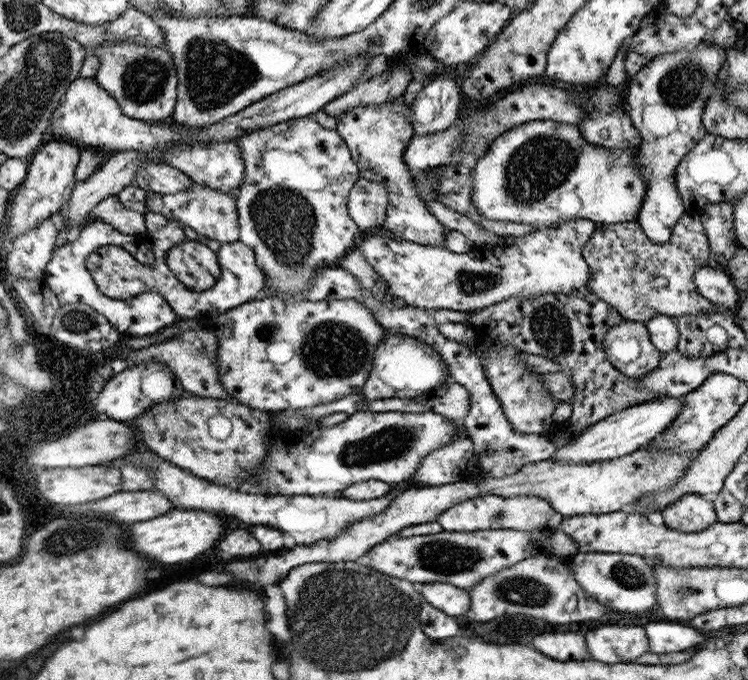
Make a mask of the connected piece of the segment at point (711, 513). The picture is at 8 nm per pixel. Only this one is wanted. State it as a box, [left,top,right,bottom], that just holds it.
[661,494,718,532]

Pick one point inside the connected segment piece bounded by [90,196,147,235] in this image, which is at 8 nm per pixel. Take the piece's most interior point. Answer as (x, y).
(110, 210)

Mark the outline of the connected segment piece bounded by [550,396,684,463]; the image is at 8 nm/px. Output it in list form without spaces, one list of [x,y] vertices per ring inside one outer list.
[[[683,396],[666,397],[666,399],[658,398],[656,401],[632,405],[625,408],[624,411],[611,414],[604,420],[588,426],[588,430],[574,436],[574,442],[568,442],[566,446],[556,448],[556,452],[552,454],[550,461],[555,463],[558,463],[558,461],[564,463],[592,463],[636,452],[638,449],[642,449],[644,444],[648,444],[650,440],[660,436],[670,426],[670,422],[674,422],[674,418],[682,412],[682,408],[684,408]]]

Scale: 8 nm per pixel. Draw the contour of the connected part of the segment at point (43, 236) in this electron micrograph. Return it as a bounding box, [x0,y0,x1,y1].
[4,220,59,282]

